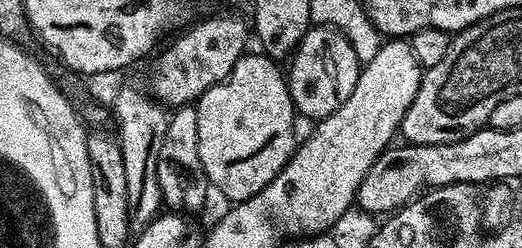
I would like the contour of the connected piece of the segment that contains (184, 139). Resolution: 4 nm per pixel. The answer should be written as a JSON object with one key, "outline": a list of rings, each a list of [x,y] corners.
{"outline":[[[194,105],[178,107],[170,115],[162,147],[159,148],[156,176],[159,178],[162,203],[170,211],[195,214],[202,208],[211,187],[199,159],[198,114]]]}

